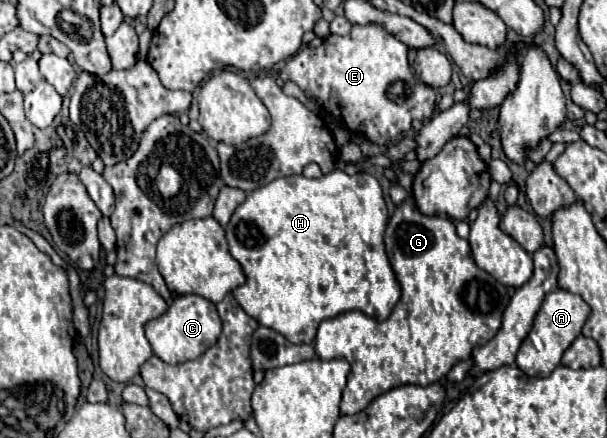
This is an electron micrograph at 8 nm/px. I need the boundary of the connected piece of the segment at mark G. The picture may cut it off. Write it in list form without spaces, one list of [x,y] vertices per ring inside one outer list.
[[[414,198],[402,202],[396,208],[394,216],[388,222],[384,242],[386,242],[390,264],[396,272],[398,282],[402,284],[402,298],[394,306],[392,314],[380,322],[358,310],[344,312],[336,318],[324,320],[318,328],[316,342],[314,342],[316,354],[322,360],[346,358],[352,366],[348,384],[342,394],[342,406],[340,406],[342,414],[362,412],[376,396],[392,388],[404,384],[430,386],[442,380],[454,364],[470,358],[472,348],[486,344],[500,330],[502,314],[510,300],[508,288],[476,266],[476,262],[472,260],[468,240],[456,234],[454,224],[448,218],[424,216],[416,208]]]

